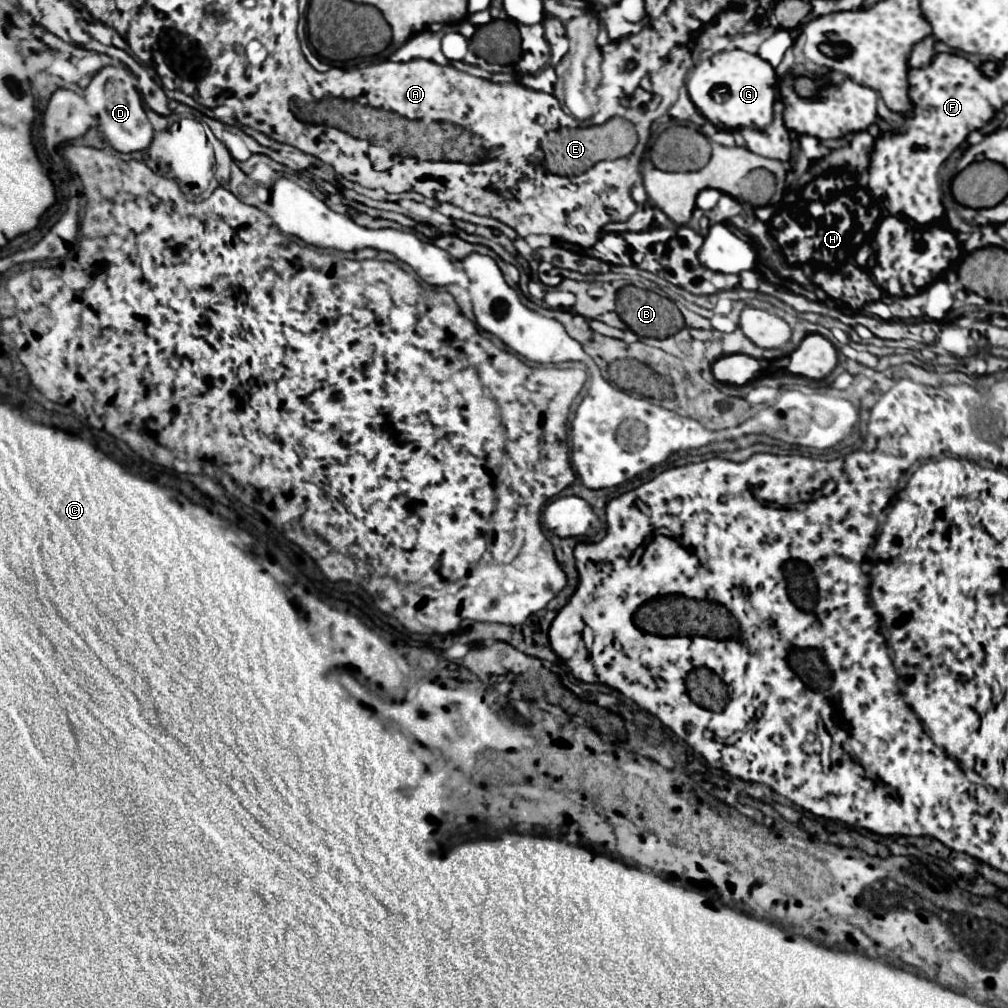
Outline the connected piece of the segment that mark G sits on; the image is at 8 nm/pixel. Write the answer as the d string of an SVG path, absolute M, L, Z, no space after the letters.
M721 51L701 61L687 79L687 93L693 105L715 127L737 131L743 127L765 129L773 121L773 101L777 97L775 69L759 55L745 51Z

